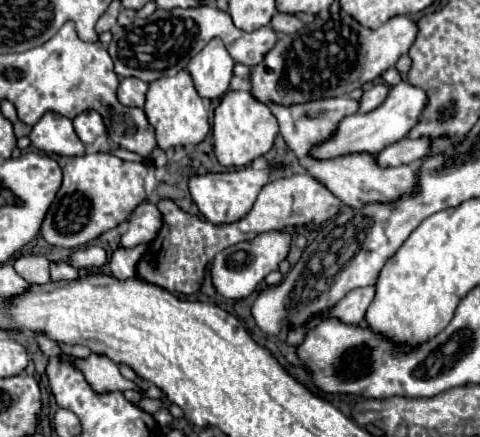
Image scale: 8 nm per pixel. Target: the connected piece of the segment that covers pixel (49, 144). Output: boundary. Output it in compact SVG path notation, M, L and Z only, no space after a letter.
M45 112L43 118L33 126L29 138L35 148L47 154L81 156L85 152L85 144L77 138L71 120L55 112Z

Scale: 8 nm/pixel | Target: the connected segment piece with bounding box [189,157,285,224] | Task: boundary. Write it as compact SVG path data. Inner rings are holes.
M264 157L255 159L251 164L235 172L221 172L221 174L203 174L203 176L191 176L189 178L189 192L193 202L197 204L199 212L213 224L227 224L241 220L255 202L257 194L265 184L273 180L275 174L281 174L283 166L273 166ZM277 170L277 172L275 172Z

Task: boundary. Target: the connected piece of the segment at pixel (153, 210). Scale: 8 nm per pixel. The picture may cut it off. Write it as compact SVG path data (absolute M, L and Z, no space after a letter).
M141 202L129 216L129 228L121 236L119 248L135 248L139 244L151 242L157 236L161 224L163 220L157 206L153 202Z

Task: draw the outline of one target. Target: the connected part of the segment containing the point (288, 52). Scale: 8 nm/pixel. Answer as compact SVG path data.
M341 12L339 22L317 16L303 30L279 36L275 48L251 70L251 92L261 102L277 104L301 104L317 98L347 96L395 66L399 56L409 52L417 32L417 22L409 16L395 16L377 30L361 26L345 12Z

